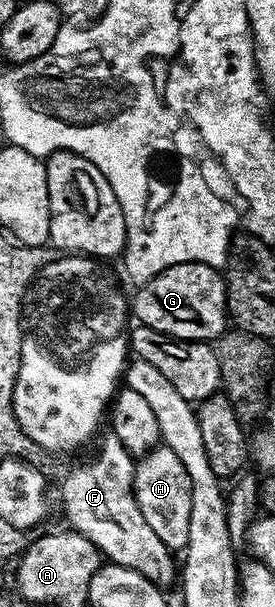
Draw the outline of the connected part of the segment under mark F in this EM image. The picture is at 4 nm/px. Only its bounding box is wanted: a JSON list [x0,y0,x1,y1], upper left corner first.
[61,434,177,589]

